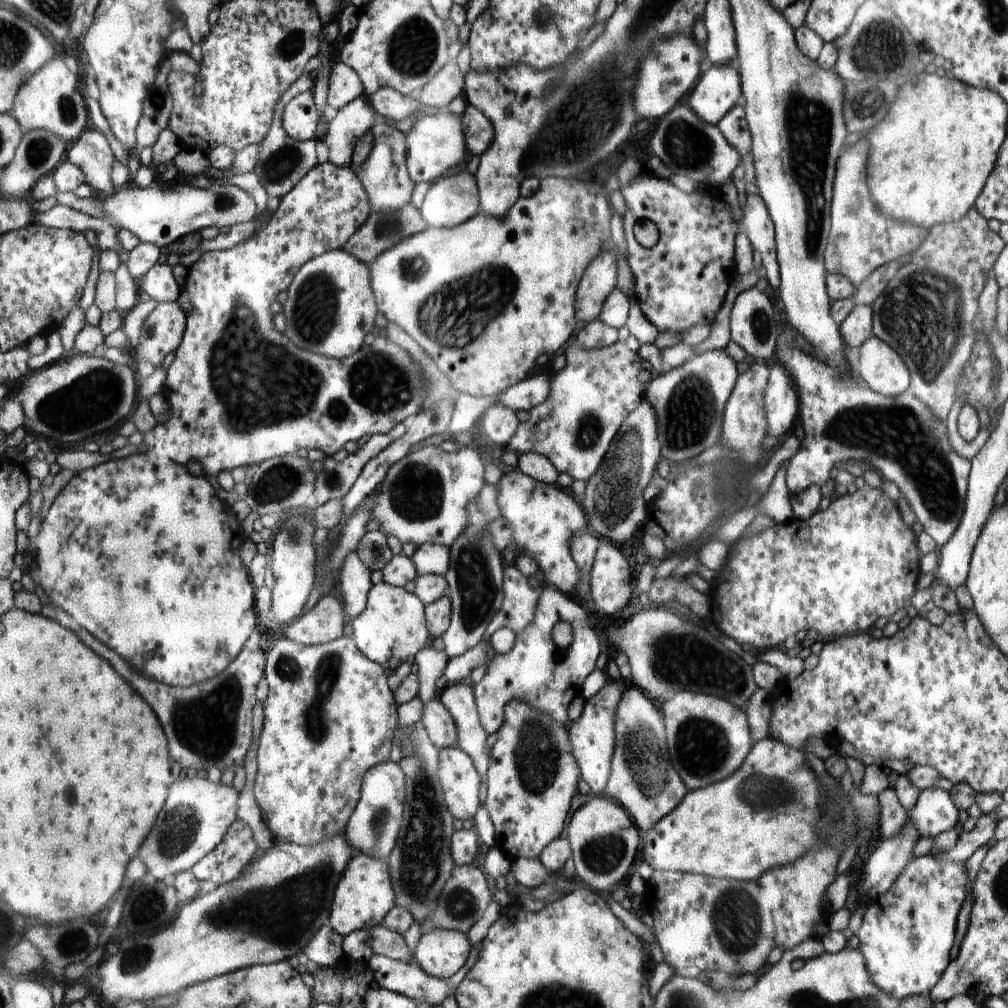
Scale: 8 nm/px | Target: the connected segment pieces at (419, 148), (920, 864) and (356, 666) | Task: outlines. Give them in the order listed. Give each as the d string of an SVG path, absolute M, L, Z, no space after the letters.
M447 108L445 110L437 110L417 122L413 126L411 132L407 132L407 146L409 146L409 172L411 178L419 184L419 182L429 182L435 184L435 180L441 180L441 176L445 176L445 172L453 166L457 166L461 160L469 160L471 150L467 146L467 132L463 128L463 118L461 116L453 116Z
M921 856L913 858L903 872L897 876L897 880L891 884L891 888L881 896L869 902L865 910L865 918L855 932L859 938L859 948L865 956L867 972L875 986L887 992L887 996L895 996L899 1000L907 1000L911 996L927 996L935 984L941 980L943 972L951 964L949 950L955 940L955 920L961 908L961 902L965 900L965 864L951 864L951 862L939 862L935 856Z
M287 636L283 640L279 640L275 644L275 648L271 652L267 652L267 680L271 684L271 694L265 702L265 726L259 738L259 774L255 778L255 786L253 786L253 794L255 800L263 812L263 820L269 826L271 834L273 834L273 842L287 842L287 844L299 844L299 846L319 846L323 842L333 842L337 836L345 834L349 828L351 818L355 816L355 810L363 798L363 782L367 778L367 772L371 772L371 768L385 764L391 760L391 752L393 752L393 742L395 742L395 732L397 732L397 708L399 702L395 700L395 692L391 692L389 684L387 684L387 676L385 676L385 666L369 660L363 650L359 648L359 644L355 642L355 638L339 638L335 642L329 644L321 644L321 646L307 646L295 640L289 640Z

